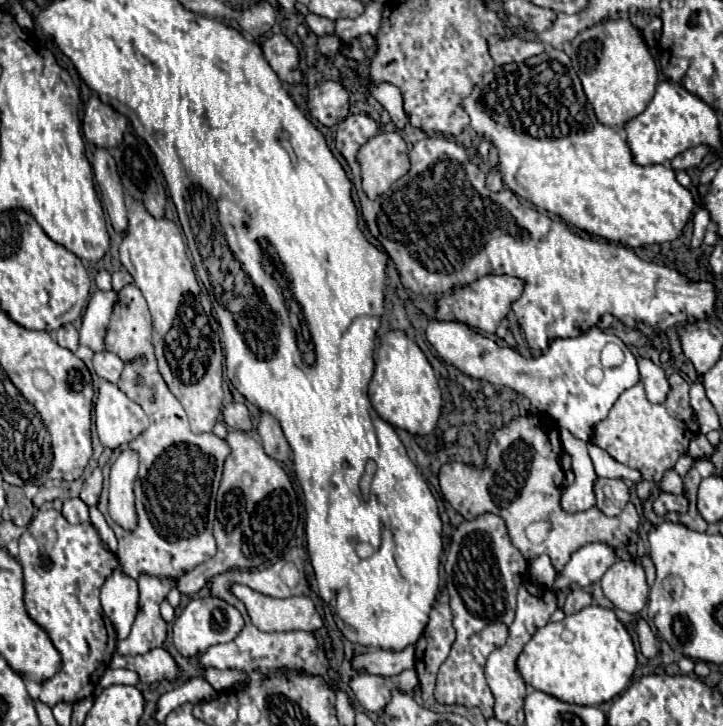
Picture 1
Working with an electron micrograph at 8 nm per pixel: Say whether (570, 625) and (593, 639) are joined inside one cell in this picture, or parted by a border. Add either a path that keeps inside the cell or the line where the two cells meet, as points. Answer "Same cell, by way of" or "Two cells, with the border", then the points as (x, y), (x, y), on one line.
Same cell, by way of (590, 632)

